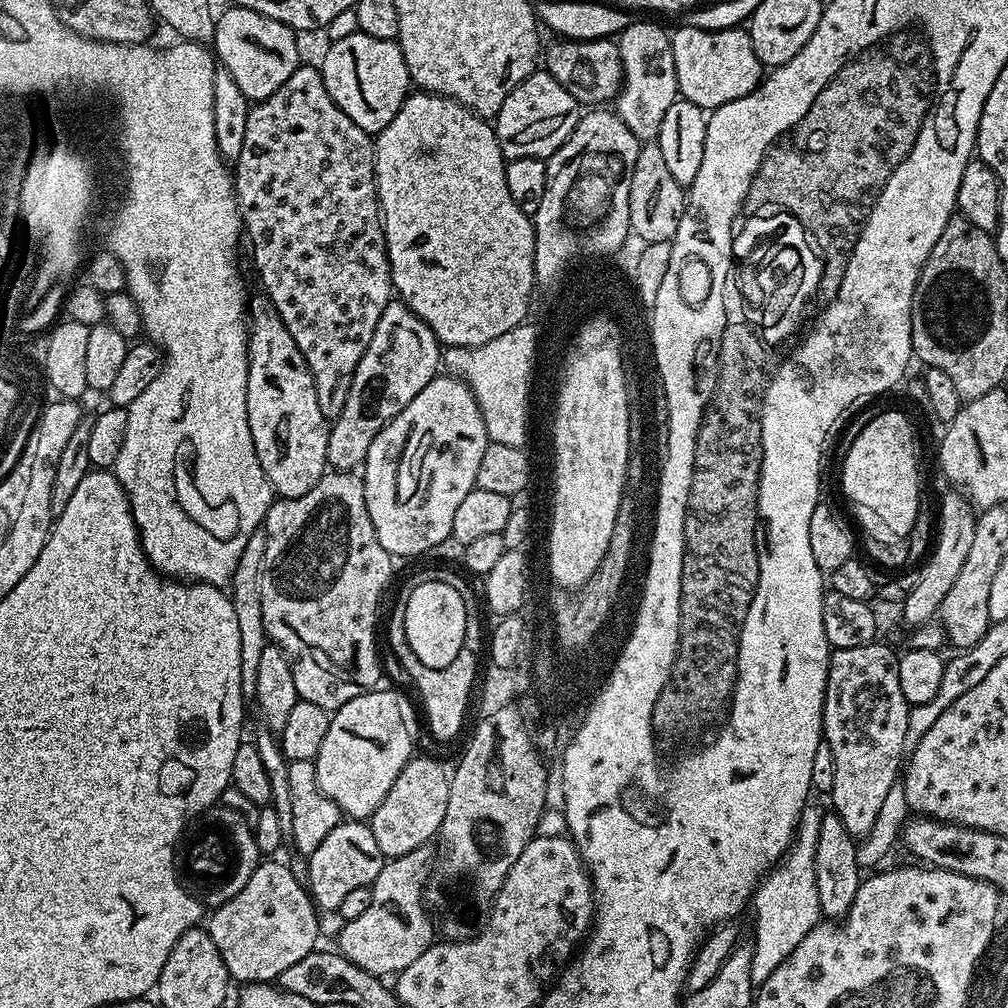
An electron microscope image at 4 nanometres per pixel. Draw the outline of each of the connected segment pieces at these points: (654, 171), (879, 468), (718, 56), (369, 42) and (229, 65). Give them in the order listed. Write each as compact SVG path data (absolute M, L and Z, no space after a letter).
M658 142L643 143L634 166L634 175L631 178L631 233L635 237L637 235L642 240L641 243L645 245L671 241L676 236L685 203L685 189L671 177L660 144Z
M880 412L856 437L844 456L844 469L840 472L844 492L853 500L853 505L866 506L894 530L894 534L911 537L912 527L920 516L920 464L916 461L916 436L912 424L900 412Z
M680 26L677 32L671 33L671 37L679 95L694 102L694 106L715 110L726 102L734 102L760 87L762 65L752 45L752 35L743 27L711 32L708 29Z
M356 31L346 38L338 38L327 45L318 67L330 98L354 122L370 134L380 132L390 122L410 95L410 81L406 58L396 40L370 38L370 34Z
M225 8L224 13L220 12L215 17L214 55L221 65L230 70L234 82L238 82L248 101L270 98L302 63L297 33L274 18L266 18L266 14L254 14L254 10L245 8Z

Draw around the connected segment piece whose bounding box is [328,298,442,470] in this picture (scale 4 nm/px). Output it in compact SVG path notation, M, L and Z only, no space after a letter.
M394 298L382 310L382 318L378 318L378 326L374 326L374 338L370 338L370 346L366 346L366 354L362 354L362 362L354 370L354 378L350 382L350 394L346 394L346 406L342 406L342 414L331 421L328 433L328 462L336 470L356 470L363 465L366 454L370 450L370 442L378 438L378 434L397 414L431 382L442 368L442 345L436 335L404 305L403 300Z

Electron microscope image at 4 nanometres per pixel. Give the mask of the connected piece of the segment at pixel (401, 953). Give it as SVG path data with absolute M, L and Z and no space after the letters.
M431 843L423 844L418 850L410 850L410 854L391 857L370 886L370 910L365 910L359 918L349 920L343 925L338 945L339 953L362 970L381 978L395 977L402 970L406 970L410 962L415 962L418 954L425 952L434 942L434 920L424 903L424 885L428 883L428 875L433 867L434 848Z

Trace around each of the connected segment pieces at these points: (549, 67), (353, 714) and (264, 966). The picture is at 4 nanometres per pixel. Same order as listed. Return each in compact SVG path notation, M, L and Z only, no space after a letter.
M561 39L558 43L547 45L542 56L543 67L574 94L574 98L582 106L604 106L607 102L615 101L624 82L620 45L615 39L578 41Z
M380 691L362 694L331 713L322 750L314 761L322 794L333 800L345 817L361 822L378 810L382 798L390 794L394 778L414 755L412 723L416 716L411 702L400 692Z
M276 858L255 865L236 891L209 916L212 917L208 924L206 920L206 931L214 938L214 946L218 946L218 954L222 954L222 962L233 981L276 982L284 970L318 948L318 909L308 888L299 884L287 863L279 864Z

